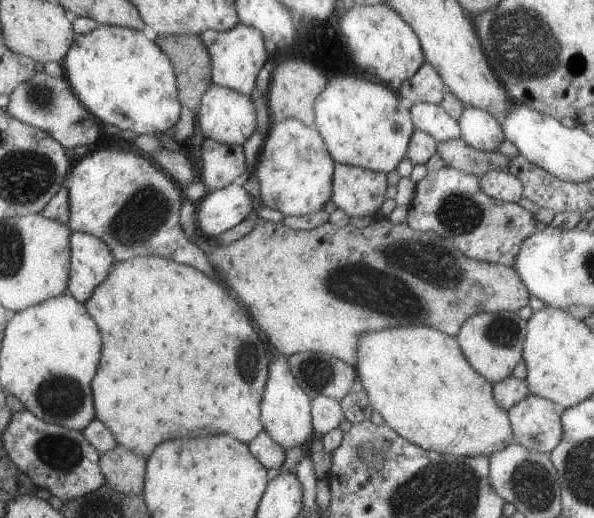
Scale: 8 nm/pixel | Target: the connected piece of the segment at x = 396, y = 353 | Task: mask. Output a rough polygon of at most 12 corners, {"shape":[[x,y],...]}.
{"shape":[[430,325],[364,332],[373,410],[427,451],[515,443],[493,384]]}

